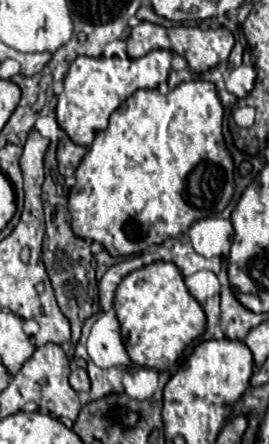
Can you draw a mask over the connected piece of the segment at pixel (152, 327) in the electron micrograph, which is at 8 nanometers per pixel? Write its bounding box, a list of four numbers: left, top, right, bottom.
[114,261,206,371]

